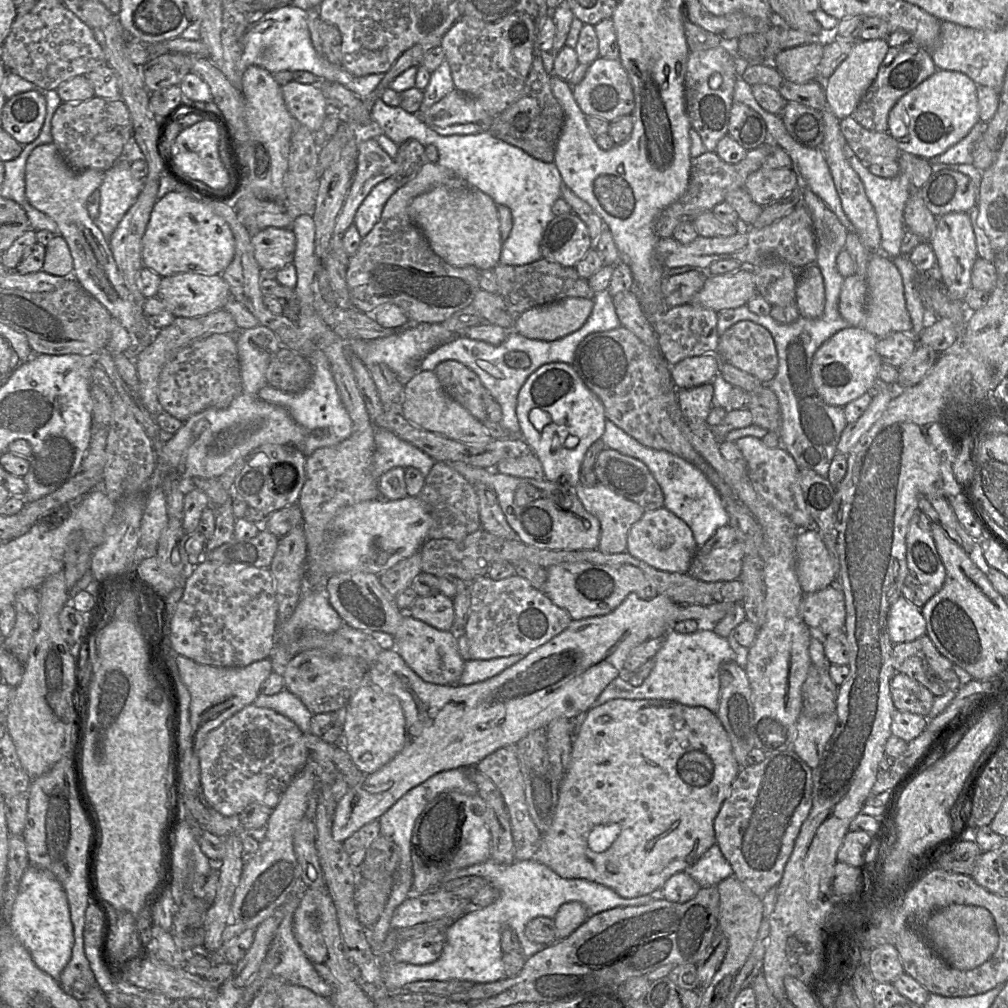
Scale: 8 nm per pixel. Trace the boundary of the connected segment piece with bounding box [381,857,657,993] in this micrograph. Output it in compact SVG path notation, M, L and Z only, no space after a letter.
M535 857L526 861L514 860L511 864L499 864L489 859L486 862L473 865L457 871L452 871L446 877L444 882L450 879L464 876L479 876L484 878L497 892L497 899L490 905L483 908L472 908L469 912L461 916L445 929L445 944L440 957L431 963L416 965L411 963L400 963L385 958L381 973L383 982L389 993L404 990L404 986L410 982L428 981L428 980L464 980L473 983L490 983L506 978L503 965L503 951L501 948L501 931L504 927L513 930L522 948L522 954L529 958L544 949L547 945L530 941L525 933L527 923L536 917L552 918L556 915L560 906L567 902L577 901L586 907L587 918L614 907L640 906L654 900L657 895L648 894L635 898L623 898L613 890L599 883L585 879L566 879L558 875L548 866L537 861Z

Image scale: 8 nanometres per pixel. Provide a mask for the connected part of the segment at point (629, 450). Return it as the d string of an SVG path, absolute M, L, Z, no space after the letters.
M609 419L605 420L601 441L604 448L637 458L648 467L662 489L664 507L688 525L698 547L705 544L720 527L728 525L728 515L719 493L693 464L665 450L655 450L642 445Z

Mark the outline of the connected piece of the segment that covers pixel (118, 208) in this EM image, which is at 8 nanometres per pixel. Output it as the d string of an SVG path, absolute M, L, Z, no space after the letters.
M133 134L120 158L104 172L99 187L99 215L94 223L107 241L144 187L145 180L134 178L130 171L131 163L137 159L144 159L144 156L135 144Z

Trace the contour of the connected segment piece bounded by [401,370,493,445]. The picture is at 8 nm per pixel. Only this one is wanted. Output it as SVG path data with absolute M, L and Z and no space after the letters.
M418 370L404 384L401 414L409 422L422 429L444 435L463 443L485 445L493 440L481 421L476 419L467 409L446 393L433 371Z

